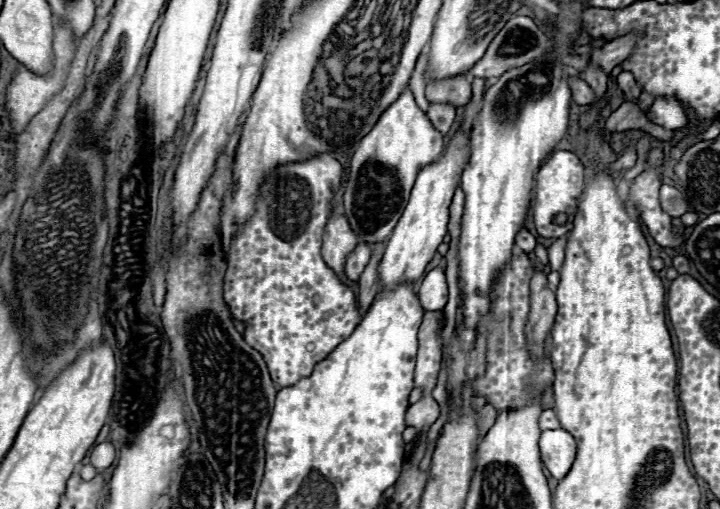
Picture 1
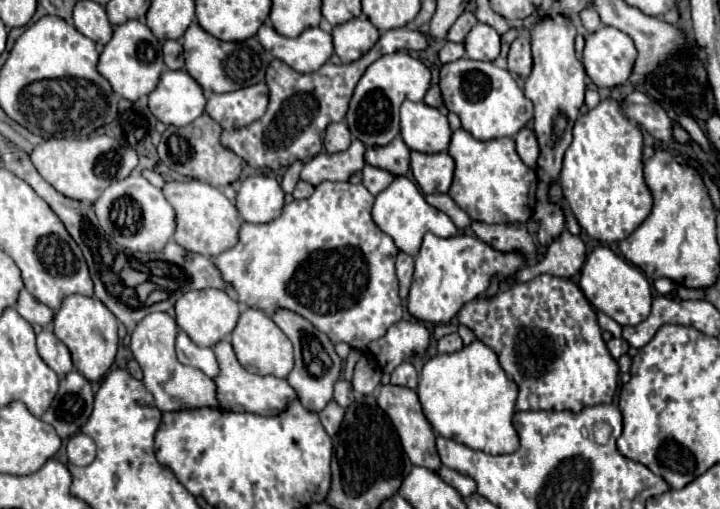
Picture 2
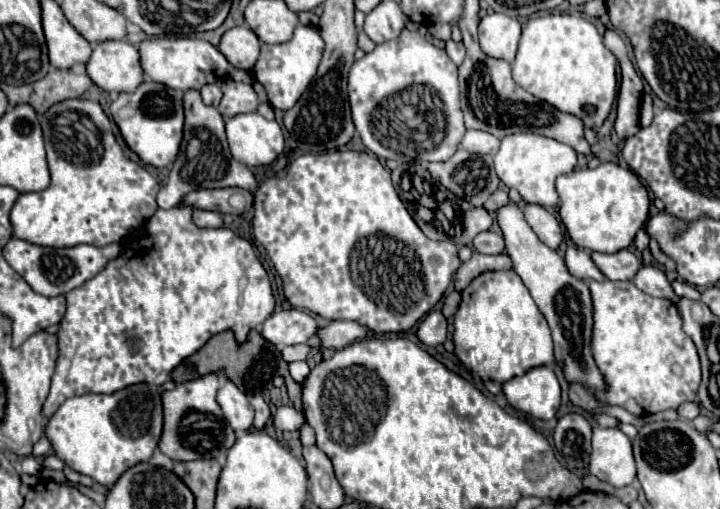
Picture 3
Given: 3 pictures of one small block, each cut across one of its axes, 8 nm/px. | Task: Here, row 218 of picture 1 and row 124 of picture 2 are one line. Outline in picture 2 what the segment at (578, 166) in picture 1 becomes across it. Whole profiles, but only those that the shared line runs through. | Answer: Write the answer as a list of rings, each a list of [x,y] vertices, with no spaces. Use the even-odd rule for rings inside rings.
[[[562,14],[544,16],[540,18],[540,22],[536,22],[530,28],[534,66],[530,76],[526,78],[524,94],[534,104],[534,132],[542,150],[536,170],[540,184],[538,184],[536,208],[534,208],[534,220],[540,224],[538,242],[542,246],[548,246],[564,230],[564,214],[558,206],[554,206],[548,200],[548,184],[558,178],[564,152],[572,142],[572,126],[576,122],[580,106],[584,104],[586,72],[582,62],[574,54],[574,36],[576,36],[574,22]]]

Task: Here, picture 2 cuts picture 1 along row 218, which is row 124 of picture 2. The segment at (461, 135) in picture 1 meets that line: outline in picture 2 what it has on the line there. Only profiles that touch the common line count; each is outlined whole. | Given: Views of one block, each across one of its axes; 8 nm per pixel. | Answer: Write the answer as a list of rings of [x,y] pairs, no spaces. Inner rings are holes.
[[[404,100],[400,106],[400,136],[410,150],[442,152],[450,144],[452,130],[446,116],[436,108]]]

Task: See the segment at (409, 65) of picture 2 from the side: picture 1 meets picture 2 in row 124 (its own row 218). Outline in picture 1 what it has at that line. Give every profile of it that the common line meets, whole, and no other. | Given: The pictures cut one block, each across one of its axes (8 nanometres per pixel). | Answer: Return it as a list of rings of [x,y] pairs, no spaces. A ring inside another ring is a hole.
[[[406,86],[398,100],[380,114],[372,132],[360,140],[360,146],[350,160],[344,190],[344,212],[360,242],[374,244],[390,236],[408,202],[418,172],[426,164],[434,162],[442,150],[444,134],[434,128],[426,112],[416,104],[412,90]]]

